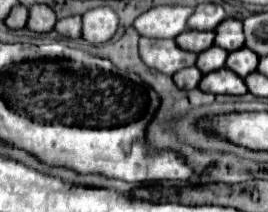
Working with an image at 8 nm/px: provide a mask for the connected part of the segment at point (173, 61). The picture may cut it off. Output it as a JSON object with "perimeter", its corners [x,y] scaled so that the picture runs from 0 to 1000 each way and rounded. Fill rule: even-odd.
{"perimeter":[[[522,175],[522,269],[530,288],[619,354],[649,354],[687,316],[731,307],[731,250],[672,231],[649,184],[575,184]]]}

